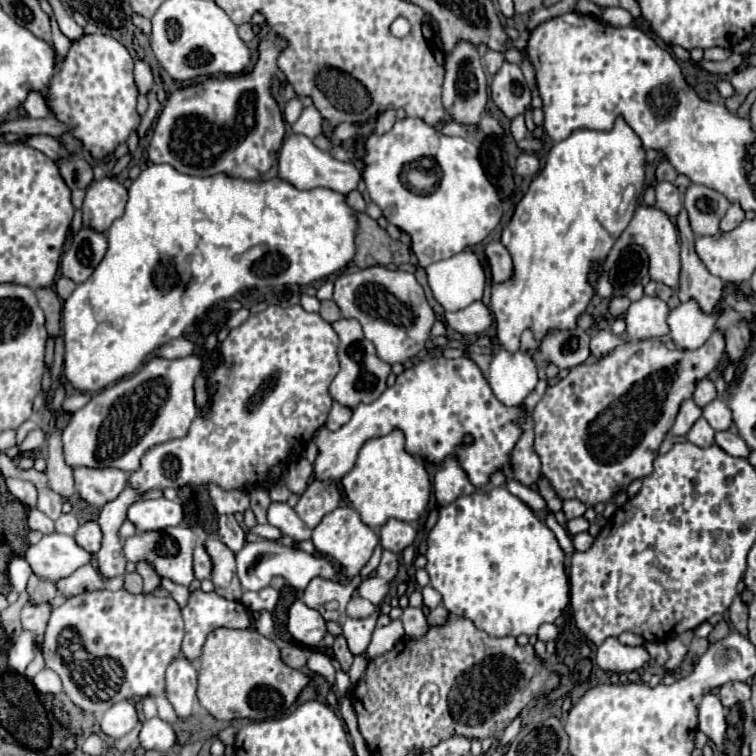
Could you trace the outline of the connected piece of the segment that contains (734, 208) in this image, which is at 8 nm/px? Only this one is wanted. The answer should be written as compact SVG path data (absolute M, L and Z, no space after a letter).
M734 202L730 208L728 208L728 212L726 212L726 216L722 218L722 222L720 222L720 230L732 230L732 228L736 228L742 220L746 218L746 214L744 214L744 210L742 210L742 206L738 204L738 202Z

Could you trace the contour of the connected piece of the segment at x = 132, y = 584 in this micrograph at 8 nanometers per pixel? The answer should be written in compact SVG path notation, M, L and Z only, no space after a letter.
M126 574L124 576L126 580L124 580L124 588L128 590L128 592L134 592L134 594L138 594L138 592L142 592L142 578L140 578L140 574Z

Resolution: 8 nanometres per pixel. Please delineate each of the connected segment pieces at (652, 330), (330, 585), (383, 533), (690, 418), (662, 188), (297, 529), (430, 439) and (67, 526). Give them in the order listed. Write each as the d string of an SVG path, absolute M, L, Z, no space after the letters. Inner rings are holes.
M642 296L632 302L624 314L626 334L630 340L644 340L668 334L668 304L658 296ZM628 316L628 318L626 318Z
M356 576L356 580L352 580L352 584L348 586L342 586L338 582L332 582L332 580L324 580L324 578L314 578L308 588L304 590L304 602L314 608L314 610L320 610L324 616L332 616L332 618L340 618L344 612L346 612L346 604L348 600L352 598L356 586L362 582L360 576ZM328 602L338 602L336 610L324 610L324 604Z
M390 518L382 528L380 528L380 544L384 550L390 550L394 554L402 554L406 546L410 546L416 538L416 530L410 522L394 520Z
M692 398L684 400L670 432L672 432L674 436L684 436L684 434L690 430L690 426L692 426L700 416L702 416L702 408L698 408L698 404L694 404Z
M658 182L656 184L656 206L664 210L670 218L676 218L682 210L682 194L672 182Z
M270 502L266 516L268 524L280 528L286 536L294 540L308 540L312 534L312 530L306 524L302 524L302 518L286 502Z
M432 354L436 360L422 360L414 368L408 368L396 378L396 384L388 388L372 404L358 404L350 422L340 430L318 428L312 442L318 446L318 456L314 460L316 480L338 480L352 470L356 454L362 444L370 438L384 436L394 428L400 428L406 436L406 450L414 456L426 456L430 462L440 464L446 454L456 454L462 468L466 470L470 482L478 490L488 488L488 478L494 470L508 464L510 452L522 434L518 422L522 410L518 406L502 406L482 370L470 358L444 358L442 354ZM470 434L472 444L464 446L462 438Z
M62 514L58 520L56 520L56 532L60 534L68 534L68 536L74 536L76 530L78 530L80 522L74 514Z

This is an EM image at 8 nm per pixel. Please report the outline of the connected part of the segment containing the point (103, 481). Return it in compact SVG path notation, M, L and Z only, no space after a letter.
M74 468L78 494L94 508L100 508L100 496L118 496L126 488L128 474L118 468Z

